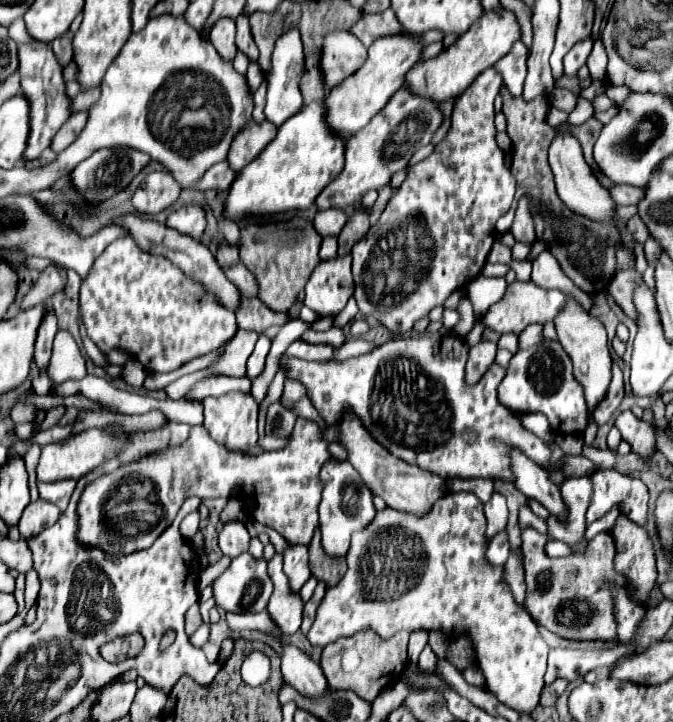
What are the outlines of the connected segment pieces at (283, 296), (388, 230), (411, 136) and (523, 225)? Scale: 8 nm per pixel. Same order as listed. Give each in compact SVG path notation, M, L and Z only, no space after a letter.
M293 217L279 223L299 223L299 225L251 225L241 231L241 263L255 273L259 281L259 299L273 311L287 311L297 295L305 289L313 269L319 259L321 237L313 229L311 221L303 217Z
M485 69L485 73L479 73L473 85L465 89L465 93L455 97L451 127L443 141L435 145L427 159L409 167L409 177L405 177L401 189L395 189L395 195L389 199L377 225L373 225L351 249L355 301L359 311L365 317L375 317L391 331L411 331L417 319L427 317L433 307L443 305L455 289L477 279L497 237L495 223L513 203L515 181L503 163L503 151L495 141L497 131L493 123L493 99L501 85L501 75L495 69Z
M399 89L389 103L371 117L369 125L365 125L361 131L345 139L345 167L333 179L319 195L317 195L317 211L325 209L341 209L341 211L353 211L361 197L369 189L379 189L381 185L389 183L389 177L401 169L407 167L411 155L417 151L419 145L427 145L435 133L435 129L441 125L443 117L435 103L421 99L417 95L411 95L407 89Z
M523 195L519 199L517 211L515 211L515 219L513 219L513 227L511 227L511 233L515 235L515 239L523 241L523 243L533 243L535 241L533 211L529 211L531 201L533 201L531 195Z

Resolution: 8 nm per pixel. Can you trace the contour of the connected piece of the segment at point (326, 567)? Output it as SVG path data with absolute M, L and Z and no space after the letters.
M315 531L313 541L309 543L309 567L317 579L323 579L327 585L335 585L345 573L343 557L329 557L321 549L321 531Z

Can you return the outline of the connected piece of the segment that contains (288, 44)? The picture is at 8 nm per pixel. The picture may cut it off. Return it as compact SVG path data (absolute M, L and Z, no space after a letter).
M291 29L283 33L273 49L271 55L271 71L267 73L267 105L265 105L265 115L273 125L283 125L289 117L293 117L301 107L303 107L303 97L301 97L301 77L305 73L305 61L303 61L303 45L301 45L301 33L297 29Z

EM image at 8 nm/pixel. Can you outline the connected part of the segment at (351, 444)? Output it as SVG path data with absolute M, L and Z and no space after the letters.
M345 417L345 421L341 421L341 425L337 427L341 433L339 443L347 449L347 461L359 471L365 485L369 485L375 495L381 495L389 507L409 513L425 513L441 495L447 493L447 485L441 477L437 477L437 473L423 471L417 465L409 465L393 457L383 445L369 437L369 429L365 429L365 425L357 421L357 417Z

